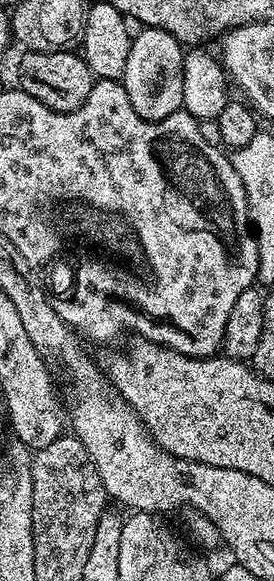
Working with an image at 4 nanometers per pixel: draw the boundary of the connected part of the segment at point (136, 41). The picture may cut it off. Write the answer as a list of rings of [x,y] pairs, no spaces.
[[[144,27],[141,33],[137,33],[131,40],[129,59],[126,62],[125,71],[121,80],[125,93],[129,93],[129,105],[143,119],[149,121],[161,121],[169,117],[174,111],[180,110],[183,105],[183,56],[184,44],[178,43],[165,29],[153,29]]]

